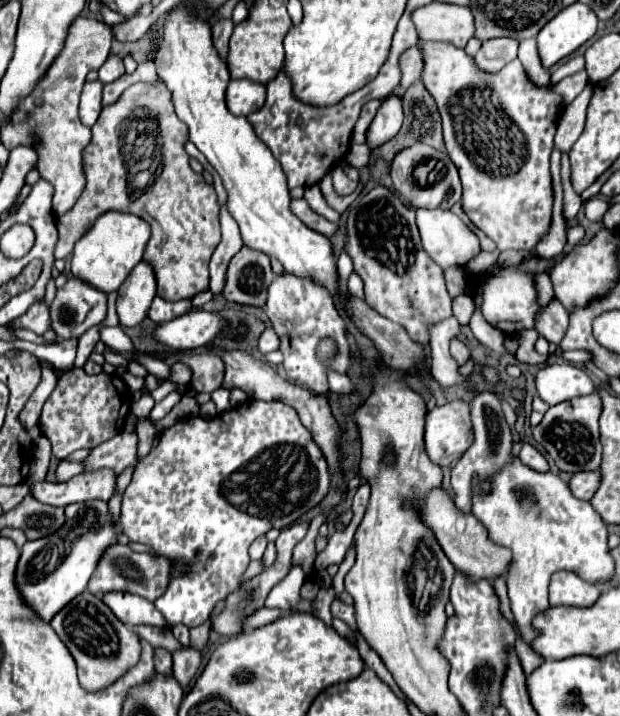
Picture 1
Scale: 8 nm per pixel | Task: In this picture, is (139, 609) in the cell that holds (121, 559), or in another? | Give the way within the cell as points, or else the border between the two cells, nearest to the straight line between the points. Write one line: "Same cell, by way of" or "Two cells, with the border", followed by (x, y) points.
Two cells, with the border (102, 597), (104, 595), (107, 595), (109, 592), (121, 591), (124, 593), (131, 593), (132, 595), (139, 595), (142, 596), (144, 599), (154, 602)

